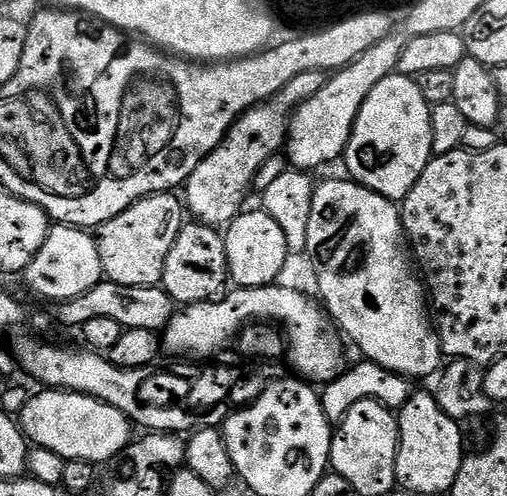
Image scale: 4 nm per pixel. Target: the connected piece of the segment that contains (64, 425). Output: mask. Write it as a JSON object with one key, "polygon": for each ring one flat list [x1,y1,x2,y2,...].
{"polygon":[[71,390,39,391,37,398,29,397,18,415,25,438,33,447,54,452,58,457,74,462,101,464,127,451,133,441,133,423,109,402,99,402,88,394,73,394]]}

